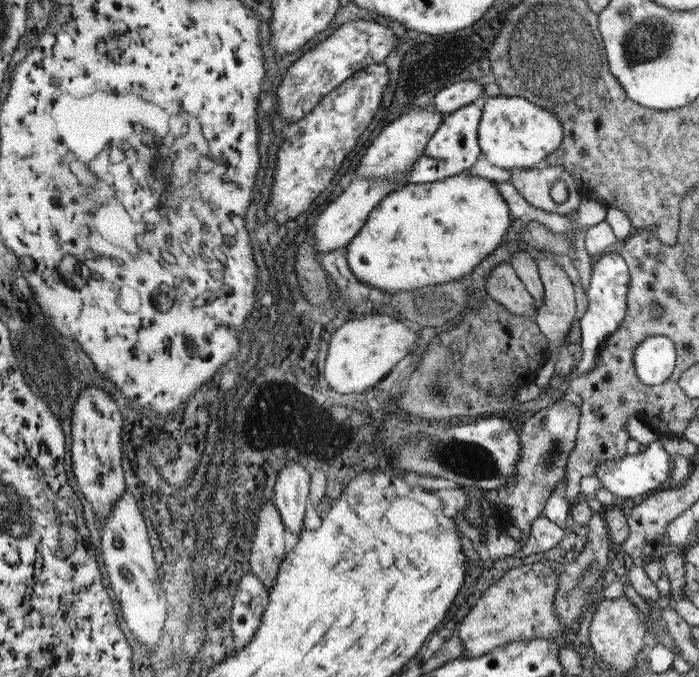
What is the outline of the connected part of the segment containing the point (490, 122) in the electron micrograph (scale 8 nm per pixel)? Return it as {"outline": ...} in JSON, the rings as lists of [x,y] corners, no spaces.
{"outline":[[[501,94],[497,98],[485,100],[483,120],[479,126],[479,142],[485,160],[497,168],[509,172],[531,170],[541,160],[559,150],[563,138],[565,138],[563,124],[547,108],[533,104],[531,100],[519,96],[501,96]]]}

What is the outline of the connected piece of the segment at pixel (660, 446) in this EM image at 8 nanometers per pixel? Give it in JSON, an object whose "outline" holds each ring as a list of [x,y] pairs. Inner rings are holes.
{"outline":[[[661,438],[657,442],[651,442],[647,446],[643,446],[643,452],[635,454],[635,456],[625,456],[621,462],[617,462],[615,466],[609,464],[605,470],[597,472],[599,482],[603,484],[605,490],[609,490],[615,496],[623,496],[623,498],[635,498],[639,494],[647,494],[651,490],[663,488],[663,484],[667,482],[667,470],[669,470],[669,456],[665,454],[665,446],[669,440]]]}

